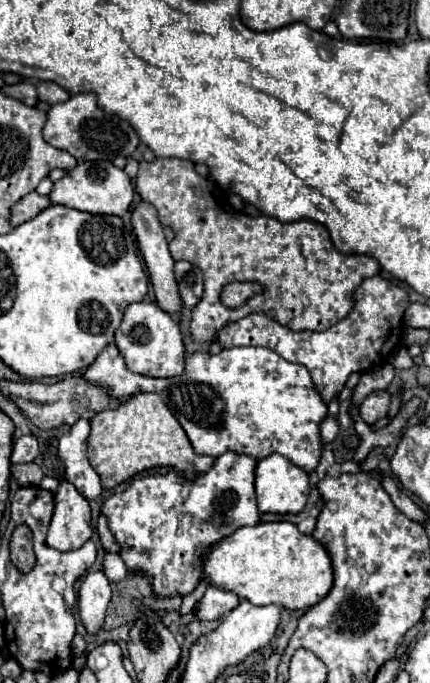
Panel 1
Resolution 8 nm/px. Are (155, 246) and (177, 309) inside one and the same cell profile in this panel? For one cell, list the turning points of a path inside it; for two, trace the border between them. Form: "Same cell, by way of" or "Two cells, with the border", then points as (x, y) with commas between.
Same cell, by way of (153, 267)

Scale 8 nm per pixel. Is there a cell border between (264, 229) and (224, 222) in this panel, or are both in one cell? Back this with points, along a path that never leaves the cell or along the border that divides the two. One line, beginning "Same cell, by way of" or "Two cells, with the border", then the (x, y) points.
Same cell, by way of (244, 220)

